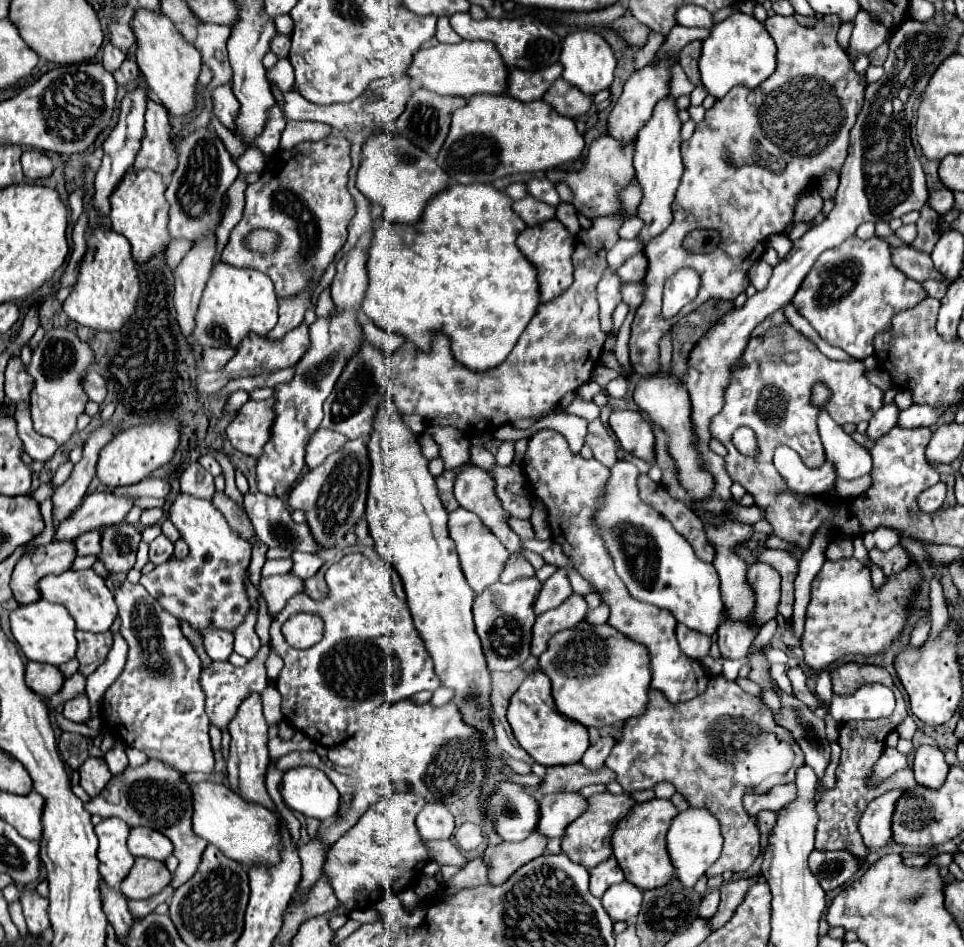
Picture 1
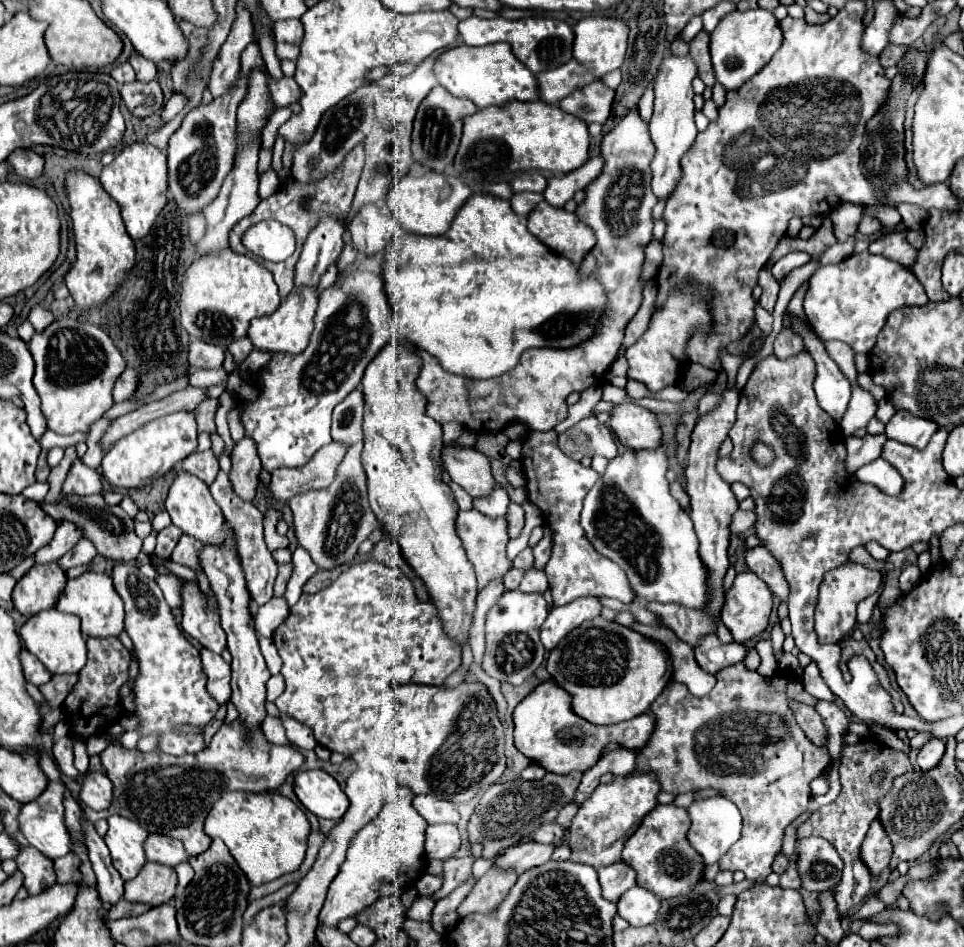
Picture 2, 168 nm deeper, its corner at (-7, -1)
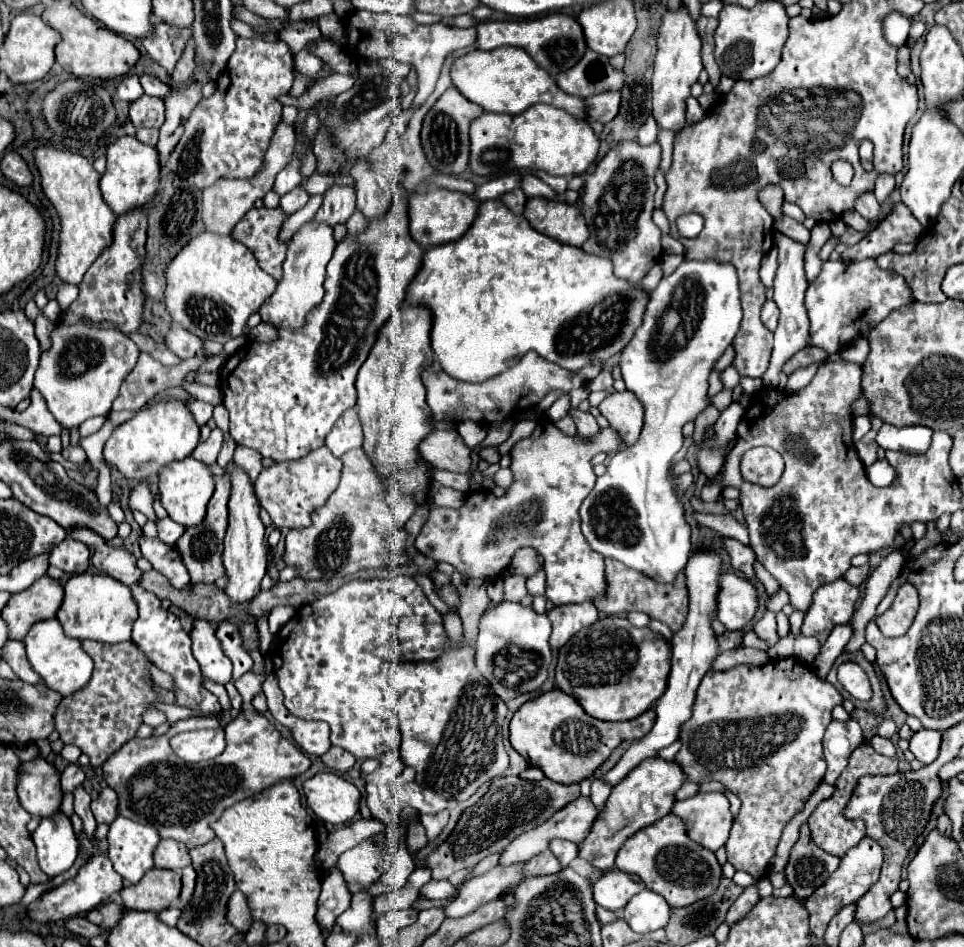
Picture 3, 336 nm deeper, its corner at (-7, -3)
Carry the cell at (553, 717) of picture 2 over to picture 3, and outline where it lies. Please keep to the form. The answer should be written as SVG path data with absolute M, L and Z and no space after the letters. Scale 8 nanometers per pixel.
M554 688L538 698L524 702L510 720L510 744L526 758L530 766L540 768L546 778L560 784L578 784L592 776L620 746L624 740L638 740L654 724L654 710L626 720L626 722L604 722L588 716L582 706L562 690Z

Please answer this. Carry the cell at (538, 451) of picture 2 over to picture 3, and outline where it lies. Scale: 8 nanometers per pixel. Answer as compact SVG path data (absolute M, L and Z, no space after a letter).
M542 418L538 422L536 430L532 432L532 436L518 440L514 444L514 448L510 450L510 456L512 456L510 470L514 474L514 482L510 484L506 494L502 498L496 498L494 494L490 494L486 490L476 490L476 492L468 490L464 504L458 510L434 506L428 522L416 536L418 552L422 552L424 556L432 558L432 560L442 560L442 562L452 564L466 578L484 578L484 580L492 582L504 574L504 570L510 566L510 560L518 548L530 546L544 558L545 596L554 605L580 603L586 602L586 600L592 602L594 598L602 596L602 592L606 588L604 586L606 584L604 556L600 556L598 552L594 552L588 546L588 542L580 530L580 512L578 510L580 510L580 504L584 502L584 498L592 492L592 488L596 484L596 474L590 464L592 456L596 456L600 452L606 452L606 454L616 452L620 446L622 446L622 438L610 426L598 430L598 434L594 434L590 440L584 440L584 438L580 440L580 436L566 436L564 432L560 432L554 426L554 422Z

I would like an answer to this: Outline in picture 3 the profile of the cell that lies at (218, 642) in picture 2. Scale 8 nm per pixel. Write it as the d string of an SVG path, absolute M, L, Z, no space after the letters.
M140 536L140 550L146 560L154 566L156 572L164 574L174 588L186 588L190 584L190 576L182 564L182 558L176 546L162 544L158 538Z

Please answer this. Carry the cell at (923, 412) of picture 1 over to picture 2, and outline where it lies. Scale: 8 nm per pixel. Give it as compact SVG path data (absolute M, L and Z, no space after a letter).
M898 410L892 420L886 424L886 436L904 444L910 444L914 448L924 448L926 442L932 438L932 434L938 430L938 426L926 418L912 416L906 410Z

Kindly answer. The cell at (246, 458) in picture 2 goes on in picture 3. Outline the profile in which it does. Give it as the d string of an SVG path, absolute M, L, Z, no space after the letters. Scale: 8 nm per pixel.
M220 476L216 480L216 490L208 502L208 512L206 512L202 524L186 528L182 538L176 542L182 562L184 562L186 570L190 572L190 582L194 582L194 584L198 584L198 582L214 584L220 576L226 574L226 568L222 564L222 552L224 552L224 534L226 534L226 526L228 526L228 520L226 520L226 516L228 516L226 504L228 504L228 496L230 496L228 488L230 488L228 476Z

